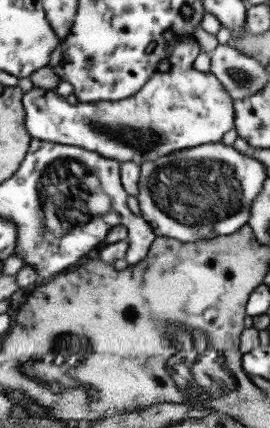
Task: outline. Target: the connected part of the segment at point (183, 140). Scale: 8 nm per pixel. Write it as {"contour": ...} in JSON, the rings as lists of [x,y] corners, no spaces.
{"contour":[[[167,31],[165,35],[170,41],[170,48],[172,48],[170,50],[170,55],[167,58],[171,68],[165,72],[157,71],[150,82],[147,83],[137,95],[130,96],[129,98],[120,101],[107,101],[106,103],[83,104],[81,101],[78,101],[76,104],[71,104],[71,102],[67,102],[63,97],[58,96],[54,90],[33,87],[30,91],[27,91],[22,101],[23,106],[26,109],[27,132],[30,133],[32,140],[43,140],[43,142],[53,142],[53,144],[69,144],[79,148],[90,149],[91,152],[99,152],[103,154],[103,156],[111,157],[121,163],[133,161],[140,164],[140,166],[143,166],[142,164],[147,161],[165,157],[167,154],[173,154],[173,152],[187,150],[187,148],[197,148],[205,144],[219,144],[219,142],[225,138],[225,134],[227,134],[229,130],[233,130],[233,128],[236,130],[237,124],[235,123],[235,120],[238,119],[238,110],[235,109],[234,97],[231,96],[230,92],[227,92],[222,80],[219,80],[219,77],[215,76],[214,73],[211,71],[199,72],[199,70],[195,70],[193,64],[195,64],[195,58],[201,54],[201,44],[199,44],[194,37],[183,37],[182,39],[178,39],[175,31]]]}

